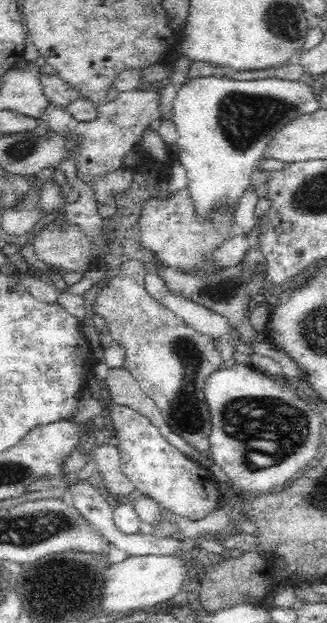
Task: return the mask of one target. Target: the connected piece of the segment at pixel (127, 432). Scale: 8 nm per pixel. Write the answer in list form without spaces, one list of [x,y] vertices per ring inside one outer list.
[[[111,403],[107,405],[105,418],[119,452],[120,471],[132,482],[136,492],[150,495],[161,509],[186,520],[202,520],[220,509],[225,486],[216,482],[209,468],[194,462],[172,445],[150,419],[128,406]]]

